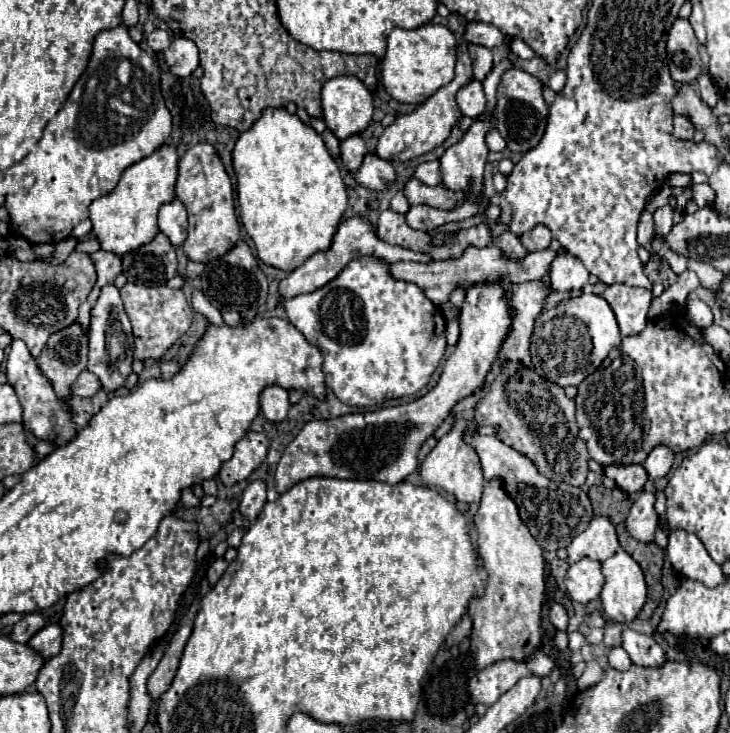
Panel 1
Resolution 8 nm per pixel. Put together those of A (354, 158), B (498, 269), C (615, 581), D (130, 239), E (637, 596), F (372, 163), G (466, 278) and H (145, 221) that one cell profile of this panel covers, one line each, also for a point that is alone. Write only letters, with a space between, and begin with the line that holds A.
A
B G
C E
D H
F

